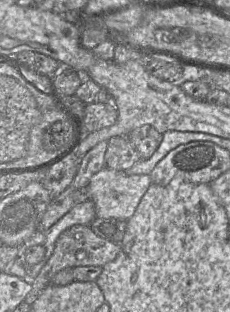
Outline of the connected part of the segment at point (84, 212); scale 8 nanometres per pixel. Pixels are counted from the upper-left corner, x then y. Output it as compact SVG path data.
M87 200L83 203L73 205L73 207L61 219L53 224L45 232L45 255L43 259L27 271L29 275L28 283L33 283L41 268L51 257L54 251L55 243L62 232L74 225L90 225L95 218L95 204L92 200Z

